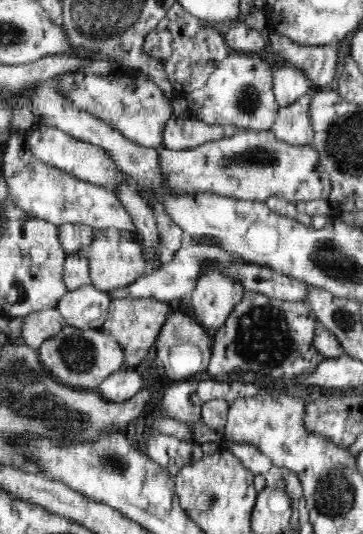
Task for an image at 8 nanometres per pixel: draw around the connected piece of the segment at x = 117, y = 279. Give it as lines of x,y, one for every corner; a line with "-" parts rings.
107,227
107,230
101,230
95,236
85,254
88,257
92,285
106,293
125,288
148,272
144,248
135,241
131,231

